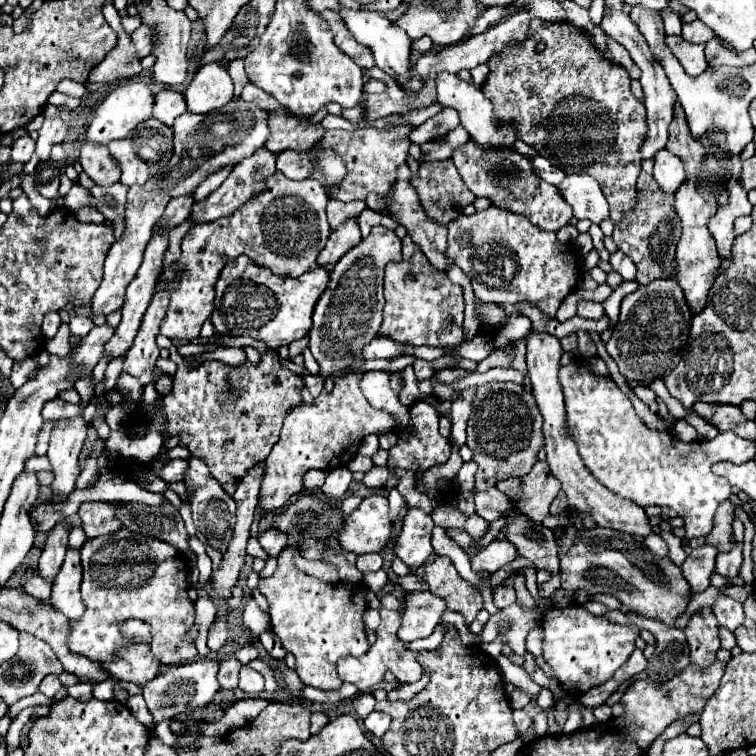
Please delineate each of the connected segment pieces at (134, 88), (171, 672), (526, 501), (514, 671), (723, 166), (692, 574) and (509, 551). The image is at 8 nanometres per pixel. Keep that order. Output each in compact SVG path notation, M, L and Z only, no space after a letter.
M120 82L96 108L96 114L90 120L88 130L86 130L86 140L90 144L108 144L116 138L126 138L138 124L142 124L146 118L150 118L152 112L154 112L154 92L148 84Z
M196 658L196 660L190 660L186 664L172 666L166 672L158 674L154 680L146 682L142 686L142 692L144 692L146 706L148 706L150 714L154 716L154 722L172 720L172 718L178 718L178 716L200 714L212 702L216 692L220 690L216 674L218 674L218 662L216 660Z
M538 460L526 476L500 480L496 482L496 488L504 492L520 512L534 522L542 522L552 500L560 492L560 480L554 478L546 460Z
M498 656L496 662L498 662L498 668L500 668L500 672L502 672L504 682L510 682L514 688L526 692L530 698L538 698L542 686L538 686L536 682L532 682L530 676L526 674L526 670L524 670L522 666L512 664L512 662L510 662L508 658L504 658L504 656Z
M676 102L666 148L672 154L678 154L686 166L684 186L680 186L680 190L676 192L676 214L682 222L682 236L678 240L674 276L684 290L692 314L698 314L706 306L706 296L712 286L712 278L716 278L716 270L720 268L720 256L716 250L716 242L708 232L708 220L718 212L718 194L724 190L724 186L730 180L732 162L724 146L720 146L720 142L696 142L692 138L684 118L684 110L678 102Z
M704 544L700 548L694 548L690 556L682 562L682 574L686 582L692 586L692 592L702 592L710 586L710 574L714 572L716 554L716 546Z
M494 540L488 546L484 546L482 550L478 550L470 560L472 560L472 570L474 572L480 572L480 570L494 572L500 566L510 564L516 556L518 556L518 552L516 552L516 548L510 546L510 542Z

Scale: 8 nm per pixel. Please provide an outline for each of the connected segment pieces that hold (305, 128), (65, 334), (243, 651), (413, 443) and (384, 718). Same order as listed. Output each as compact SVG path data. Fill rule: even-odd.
M285 112L269 113L268 124L270 135L266 148L276 154L287 149L304 153L321 140L325 133L319 123L311 125L308 119L300 120Z
M62 322L60 328L58 328L58 332L56 332L56 336L50 338L50 340L46 340L46 350L50 354L66 356L70 352L70 342L68 340L70 340L70 328L68 328L66 322Z
M246 644L246 646L242 646L234 656L236 656L236 660L240 660L242 664L248 664L252 658L258 658L258 652L256 652L256 648L254 648L252 644Z
M416 402L410 406L410 416L414 422L414 434L408 440L398 440L390 450L390 468L408 470L428 470L434 464L444 464L450 458L450 442L438 432L438 412L426 402Z
M372 712L372 714L364 720L364 726L366 726L366 730L370 730L374 736L382 738L384 732L388 730L390 722L392 722L392 718L390 718L386 712Z

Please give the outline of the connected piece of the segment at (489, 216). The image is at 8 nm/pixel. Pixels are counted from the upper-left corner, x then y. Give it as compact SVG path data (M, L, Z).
M494 206L472 216L460 214L448 224L448 244L448 256L472 280L476 298L486 304L528 300L552 318L556 316L560 302L574 292L580 282L580 246L574 242L560 242L556 232L534 226L522 214Z

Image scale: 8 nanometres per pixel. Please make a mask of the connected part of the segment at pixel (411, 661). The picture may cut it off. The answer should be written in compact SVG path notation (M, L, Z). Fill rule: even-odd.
M380 608L380 616L382 616L382 622L380 622L380 628L378 628L378 640L368 650L368 654L360 656L360 660L356 660L356 658L342 658L338 662L340 678L344 678L344 682L356 684L360 688L360 692L366 692L366 690L370 690L370 686L380 684L384 680L386 672L392 672L398 678L400 684L416 682L422 676L422 666L418 662L418 654L420 652L404 648L404 642L398 638L398 628L400 628L402 621L401 614Z

